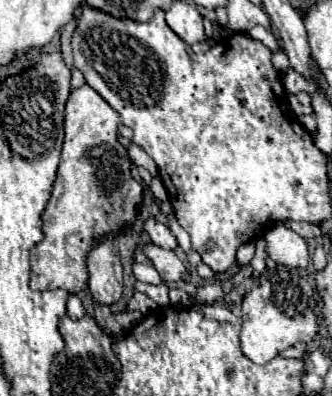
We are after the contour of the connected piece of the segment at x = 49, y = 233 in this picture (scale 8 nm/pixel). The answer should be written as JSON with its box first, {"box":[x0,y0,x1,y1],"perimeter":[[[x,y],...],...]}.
{"box":[30,87,144,293],"perimeter":[[[90,87],[72,89],[66,103],[64,147],[50,201],[42,213],[44,237],[30,253],[30,289],[64,289],[78,293],[88,287],[88,253],[104,239],[116,237],[136,221],[144,189],[130,175],[128,149],[118,141],[118,113]]]}

